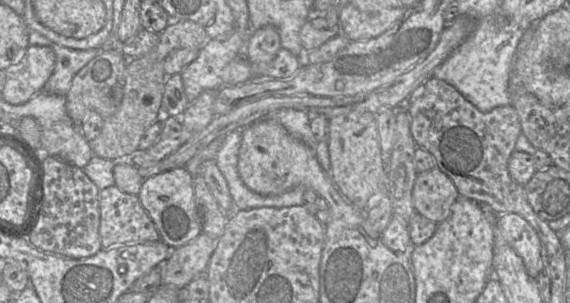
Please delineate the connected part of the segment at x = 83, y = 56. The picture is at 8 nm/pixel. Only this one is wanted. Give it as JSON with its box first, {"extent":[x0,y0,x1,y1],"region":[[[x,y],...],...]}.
{"extent":[28,31,104,96],"region":[[[30,31],[28,41],[29,45],[49,46],[53,49],[56,56],[55,67],[42,91],[62,96],[69,91],[73,77],[90,60],[104,51],[101,48],[78,50],[63,47],[37,31]]]}

